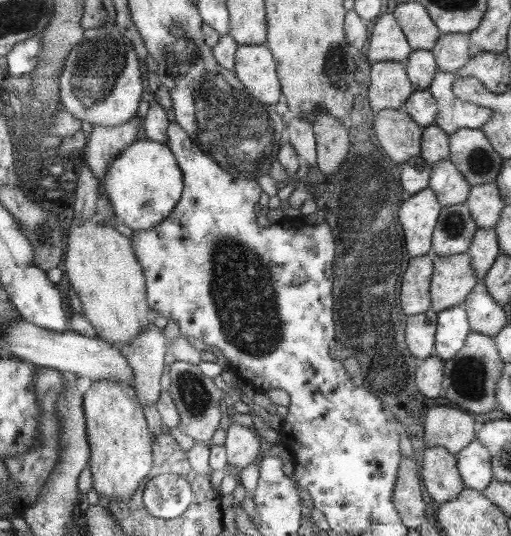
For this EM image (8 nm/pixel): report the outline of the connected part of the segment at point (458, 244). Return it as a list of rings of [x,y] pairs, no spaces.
[[[466,204],[445,206],[433,235],[433,250],[439,257],[465,254],[478,231]]]

